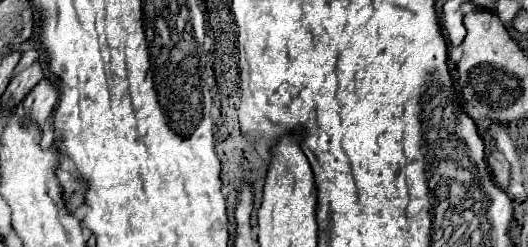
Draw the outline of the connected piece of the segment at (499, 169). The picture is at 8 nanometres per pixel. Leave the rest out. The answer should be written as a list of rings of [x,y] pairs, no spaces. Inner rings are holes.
[[[491,152],[491,154],[487,154],[485,160],[487,160],[487,166],[493,174],[495,184],[505,190],[509,184],[509,162],[505,160],[505,156],[501,152]]]

